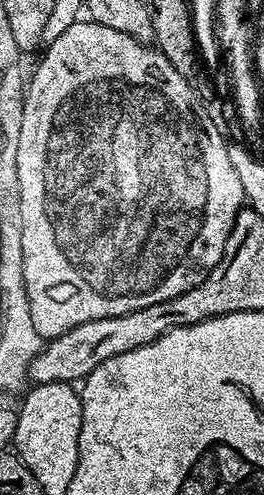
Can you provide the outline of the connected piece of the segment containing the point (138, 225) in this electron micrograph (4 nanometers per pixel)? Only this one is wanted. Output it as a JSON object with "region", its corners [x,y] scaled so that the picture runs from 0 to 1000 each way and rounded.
{"region":[[[292,44],[231,69],[201,87],[174,91],[163,115],[98,172],[83,198],[80,279],[64,305],[64,368],[80,416],[80,505],[95,586],[110,602],[110,634],[125,634],[125,659],[167,689],[307,659],[307,651],[352,651],[367,642],[428,642],[443,634],[489,634],[534,626],[534,618],[580,618],[580,610],[625,610],[731,586],[837,529],[852,513],[852,489],[890,455],[898,432],[928,418],[913,360],[867,327],[864,285],[845,283],[833,253],[792,238],[780,216],[750,190],[655,141],[640,117],[568,87],[508,81],[458,61],[413,61],[356,44]]]}

